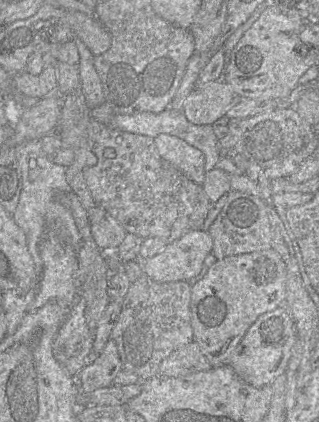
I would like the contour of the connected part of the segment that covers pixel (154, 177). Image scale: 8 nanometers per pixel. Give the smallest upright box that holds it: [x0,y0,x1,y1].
[83,118,212,243]

